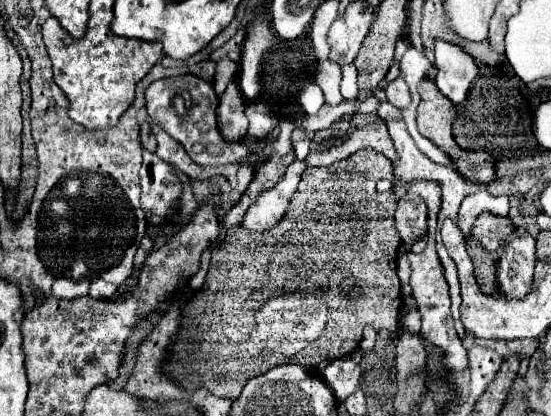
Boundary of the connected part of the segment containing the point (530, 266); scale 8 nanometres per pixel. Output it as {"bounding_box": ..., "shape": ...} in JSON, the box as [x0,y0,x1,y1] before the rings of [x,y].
{"bounding_box":[497,233,535,299],"shape":[[[523,233],[505,245],[497,263],[497,281],[505,297],[523,299],[531,291],[535,263],[535,239],[529,233]]]}

